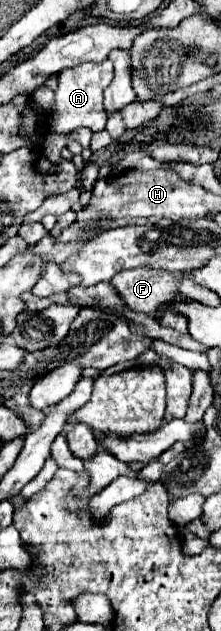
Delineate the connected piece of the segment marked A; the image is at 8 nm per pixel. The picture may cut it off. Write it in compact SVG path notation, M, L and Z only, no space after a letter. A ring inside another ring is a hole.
M106 59L102 63L80 63L76 67L64 69L58 73L58 89L56 89L56 105L52 113L52 131L60 135L68 135L78 127L88 127L92 131L102 131L106 125L106 111L102 107L102 91L112 81L112 61Z

